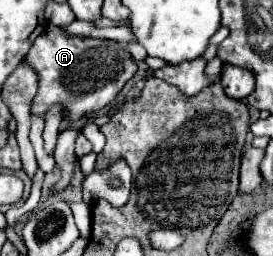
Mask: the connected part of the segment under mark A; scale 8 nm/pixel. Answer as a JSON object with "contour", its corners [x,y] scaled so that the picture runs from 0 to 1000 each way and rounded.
{"contour":[[[194,98],[128,152],[92,254],[106,254],[143,301],[143,355],[121,387],[114,441],[165,457],[194,410],[223,410],[245,488],[282,480],[319,441],[392,418],[451,332],[502,285],[502,246],[487,238],[473,191],[429,160],[267,145]]]}

